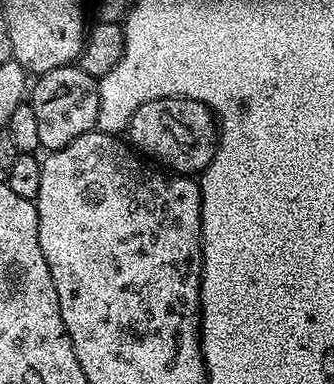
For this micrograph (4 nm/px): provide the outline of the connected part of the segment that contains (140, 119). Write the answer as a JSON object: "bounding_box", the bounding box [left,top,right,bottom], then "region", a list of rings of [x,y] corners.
{"bounding_box":[127,98,219,176],"region":[[[186,98],[151,100],[135,108],[127,127],[128,141],[134,151],[140,152],[146,159],[154,158],[149,159],[154,163],[162,162],[157,164],[170,171],[186,176],[200,175],[207,164],[211,164],[217,151],[218,133],[219,123],[212,112],[203,104]]]}

